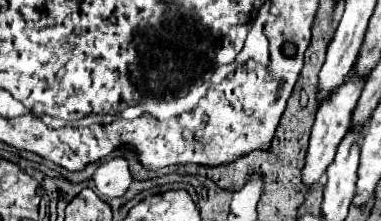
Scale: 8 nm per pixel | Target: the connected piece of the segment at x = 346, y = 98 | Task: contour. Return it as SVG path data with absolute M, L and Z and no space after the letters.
M347 75L347 83L343 83L343 87L339 87L339 91L335 91L335 95L331 95L331 99L327 99L327 103L323 103L323 107L319 107L317 111L317 119L309 137L309 149L305 155L305 165L301 169L301 183L307 189L315 189L319 179L323 177L323 173L327 171L327 167L333 163L337 145L341 143L341 139L345 137L349 123L351 123L351 111L355 109L355 103L359 101L359 91L363 91L365 79L359 75Z

